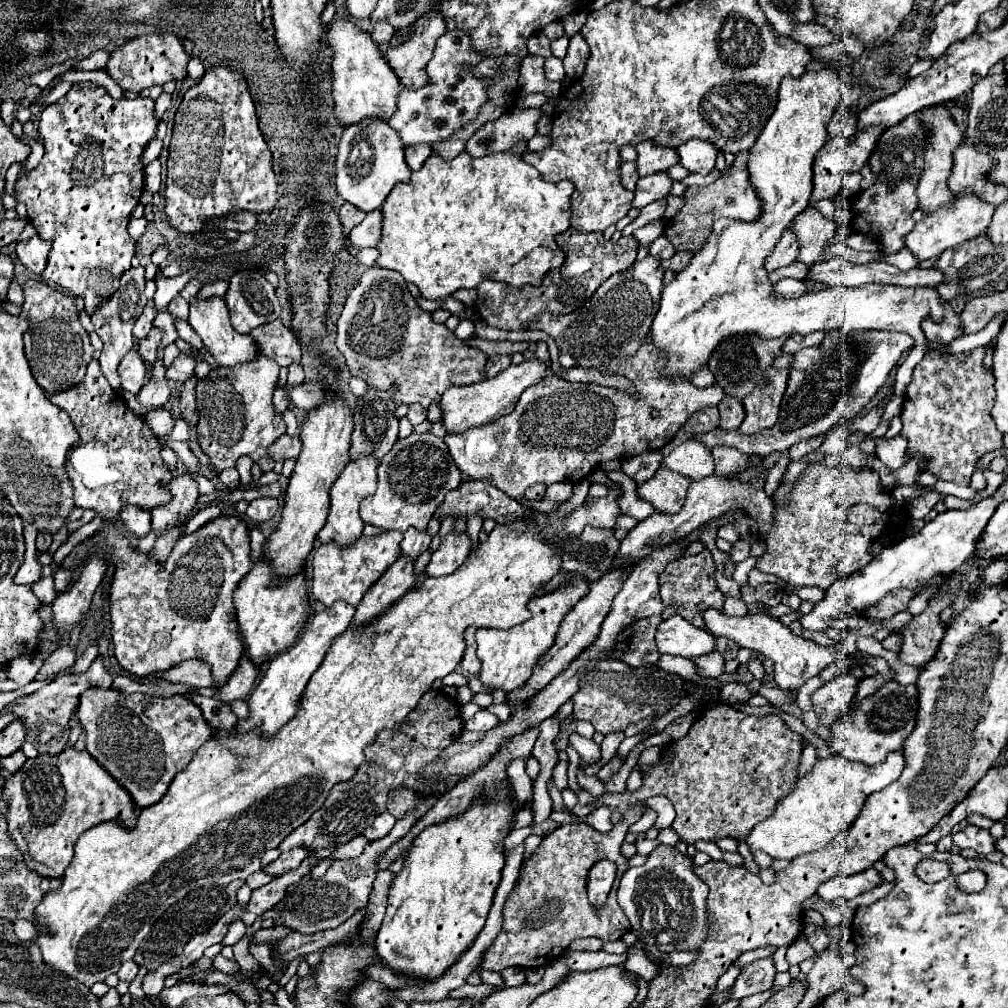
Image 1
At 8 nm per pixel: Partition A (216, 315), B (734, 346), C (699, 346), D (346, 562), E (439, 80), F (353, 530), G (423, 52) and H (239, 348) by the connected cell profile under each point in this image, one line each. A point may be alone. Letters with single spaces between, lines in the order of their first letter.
A H
B
C
D
E
F
G

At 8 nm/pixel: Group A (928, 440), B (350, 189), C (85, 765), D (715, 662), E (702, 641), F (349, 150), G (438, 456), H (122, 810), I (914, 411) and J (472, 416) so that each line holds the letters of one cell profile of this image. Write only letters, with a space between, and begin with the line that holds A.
A I
B F
C H
D
E
G
J

